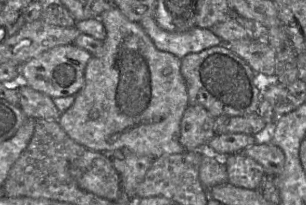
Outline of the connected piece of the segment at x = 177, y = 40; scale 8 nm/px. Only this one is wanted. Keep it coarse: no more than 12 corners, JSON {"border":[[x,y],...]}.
{"border":[[151,18],[142,26],[157,49],[179,58],[226,44],[211,29],[169,32]]}

